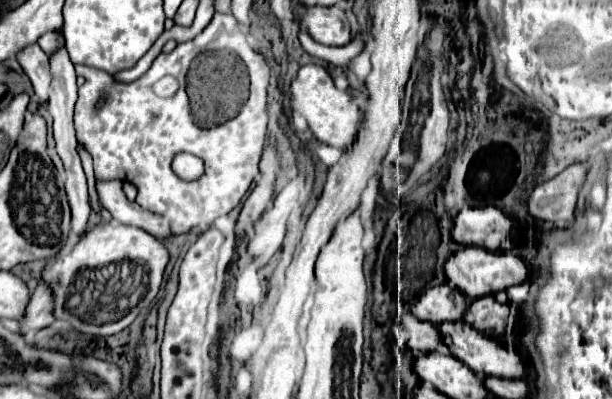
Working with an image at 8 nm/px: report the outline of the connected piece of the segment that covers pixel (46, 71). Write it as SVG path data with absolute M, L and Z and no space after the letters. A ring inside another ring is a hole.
M30 43L30 45L26 45L24 51L18 51L16 61L30 77L34 91L36 91L36 97L40 101L46 101L48 93L50 93L50 81L52 81L50 67L48 67L48 55L40 49L38 43Z

